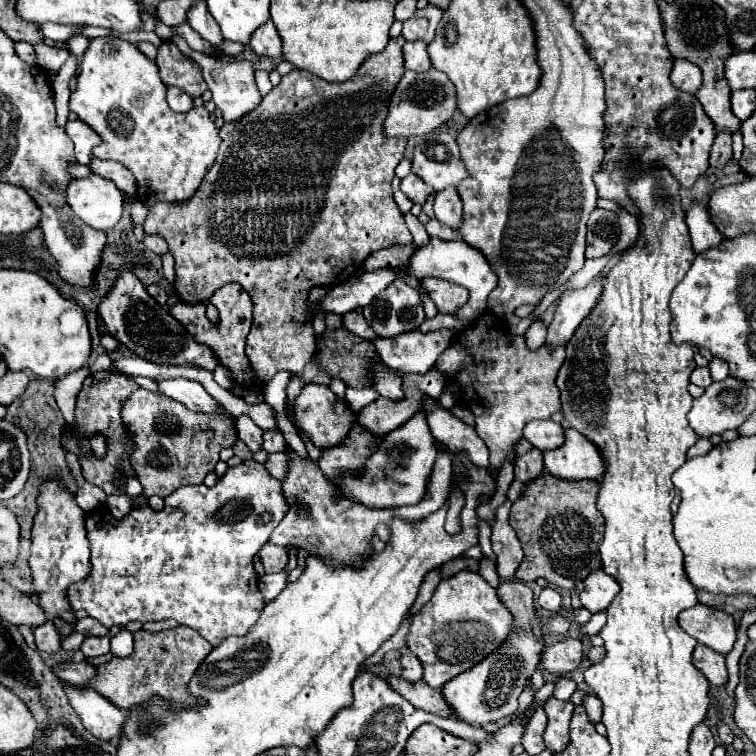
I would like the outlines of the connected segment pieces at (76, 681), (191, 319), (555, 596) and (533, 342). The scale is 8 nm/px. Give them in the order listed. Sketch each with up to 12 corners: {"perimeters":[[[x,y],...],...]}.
{"perimeters":[[[55,663],[51,671],[63,683],[85,685],[95,667],[81,663]],[[237,283],[213,293],[219,325],[203,303],[169,307],[199,343],[249,389],[261,386],[243,353],[253,321]],[[543,588],[539,605],[551,613],[563,613],[561,593]],[[543,321],[531,323],[525,333],[529,349],[545,343],[547,327]]]}

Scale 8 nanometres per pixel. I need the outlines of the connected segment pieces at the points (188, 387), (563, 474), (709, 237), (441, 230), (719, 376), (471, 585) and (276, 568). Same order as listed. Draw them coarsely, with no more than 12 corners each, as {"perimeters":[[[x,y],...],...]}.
{"perimeters":[[[155,379],[159,393],[191,411],[213,413],[217,401],[195,381]],[[573,429],[561,447],[543,451],[551,475],[601,479],[597,447]],[[705,207],[687,211],[695,253],[717,247],[723,235]],[[439,219],[425,225],[431,237],[455,239],[455,231]],[[723,359],[709,363],[713,381],[729,377],[729,367]],[[459,571],[407,647],[443,687],[521,633],[497,591]],[[271,543],[257,557],[265,573],[283,571],[289,559],[285,547]]]}

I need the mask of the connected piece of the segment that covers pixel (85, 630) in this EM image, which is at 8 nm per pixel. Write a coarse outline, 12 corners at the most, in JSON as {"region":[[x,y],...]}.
{"region":[[93,617],[79,619],[75,629],[83,635],[105,636],[107,627]]}

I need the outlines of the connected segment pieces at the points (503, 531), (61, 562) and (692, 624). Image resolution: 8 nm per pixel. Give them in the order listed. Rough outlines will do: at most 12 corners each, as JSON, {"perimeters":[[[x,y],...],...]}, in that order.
{"perimeters":[[[511,501],[497,507],[491,543],[505,581],[523,559],[521,543],[509,525]],[[47,481],[31,579],[49,619],[75,623],[67,589],[89,571],[85,515]],[[699,603],[681,611],[687,635],[721,655],[737,639],[733,615]]]}

